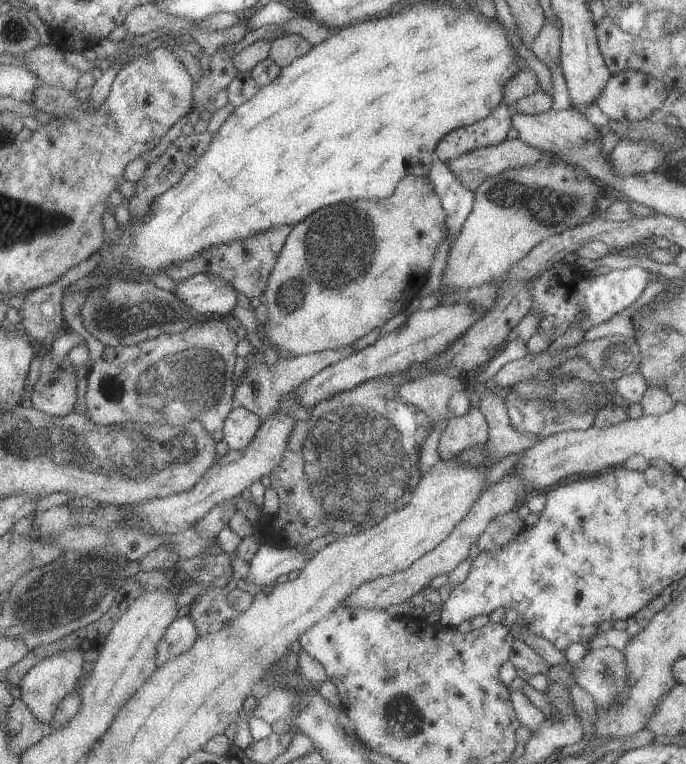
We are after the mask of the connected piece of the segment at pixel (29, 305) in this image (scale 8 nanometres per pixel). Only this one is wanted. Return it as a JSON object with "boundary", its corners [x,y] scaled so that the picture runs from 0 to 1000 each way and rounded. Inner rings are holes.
{"boundary":[[[144,330],[101,351],[82,369],[50,378],[35,387],[34,398],[28,403],[31,421],[26,428],[52,448],[74,442],[85,432],[95,428],[89,407],[92,377],[133,359],[141,343]]]}

